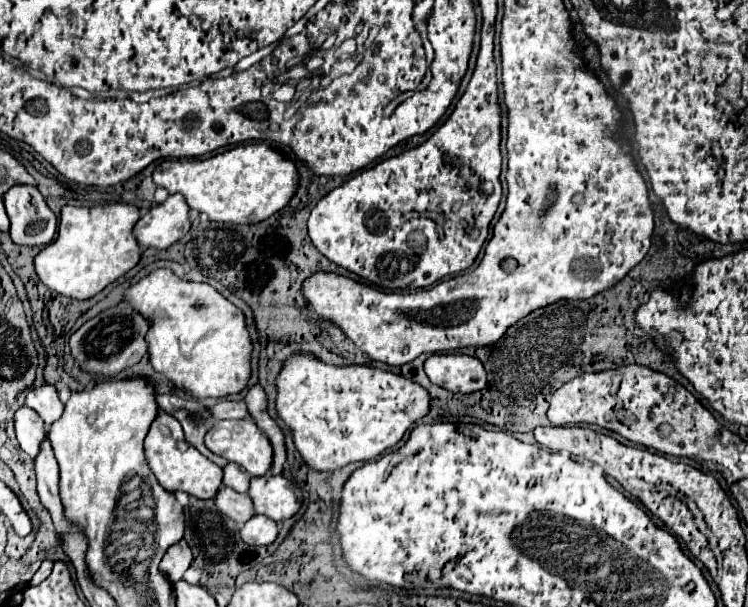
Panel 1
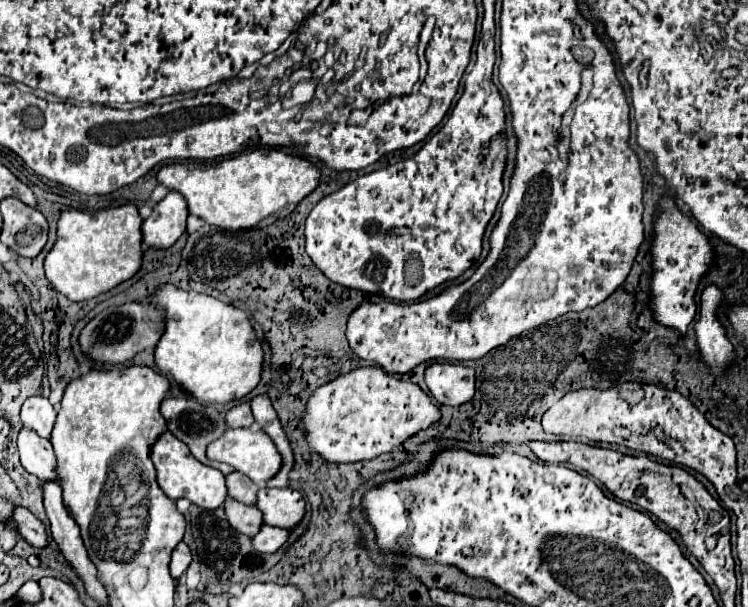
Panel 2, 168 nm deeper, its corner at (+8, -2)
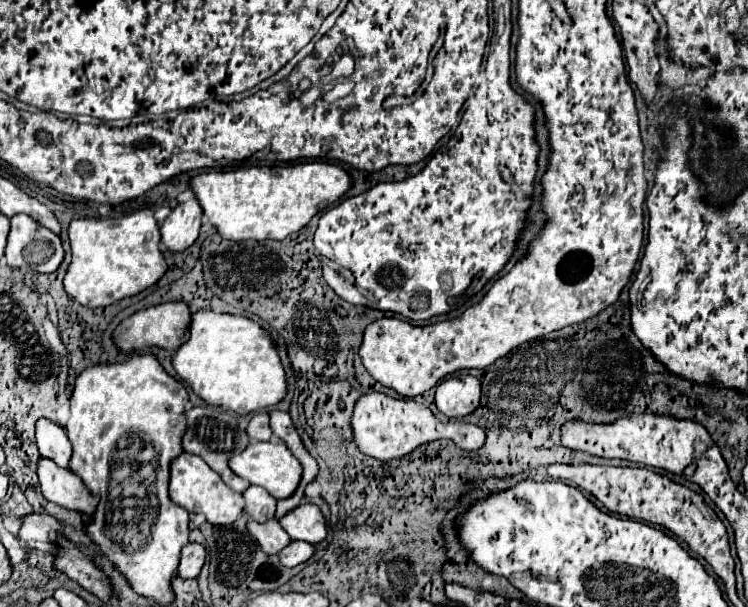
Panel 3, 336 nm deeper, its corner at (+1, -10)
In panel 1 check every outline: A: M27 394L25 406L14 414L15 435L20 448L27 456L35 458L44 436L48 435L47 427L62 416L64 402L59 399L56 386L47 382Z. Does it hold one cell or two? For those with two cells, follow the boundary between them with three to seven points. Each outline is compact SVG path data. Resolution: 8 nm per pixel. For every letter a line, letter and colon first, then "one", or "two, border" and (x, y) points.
A: two, border (25, 406), (27, 405), (31, 408), (46, 427)

